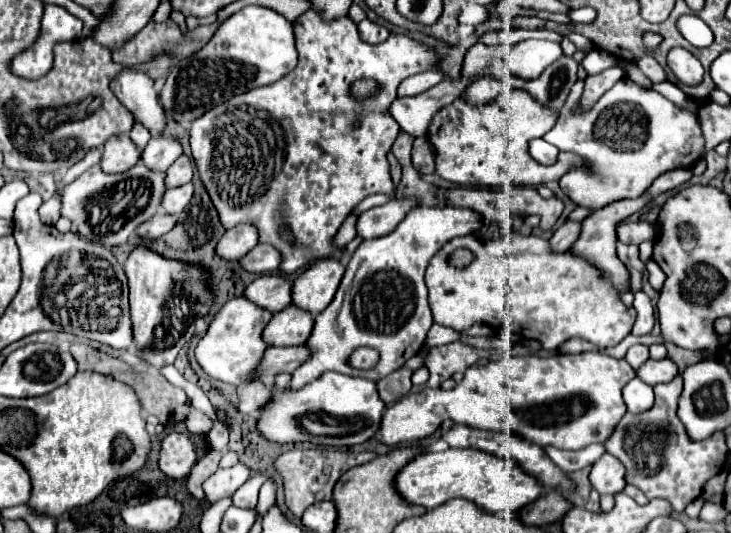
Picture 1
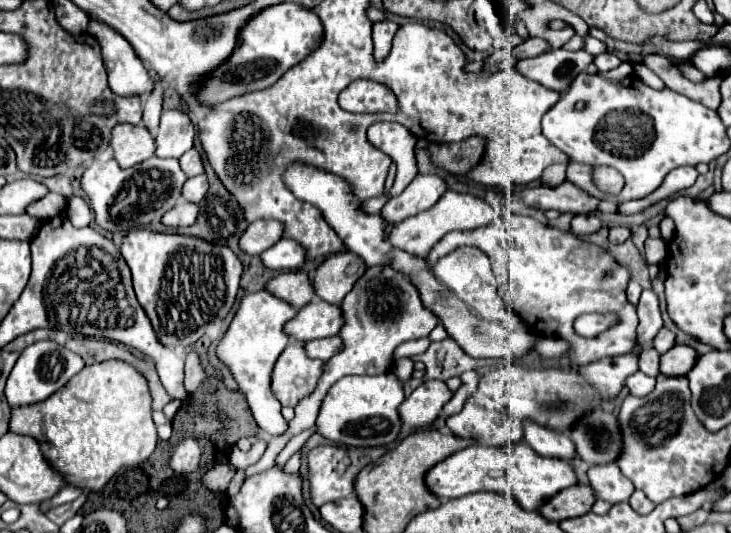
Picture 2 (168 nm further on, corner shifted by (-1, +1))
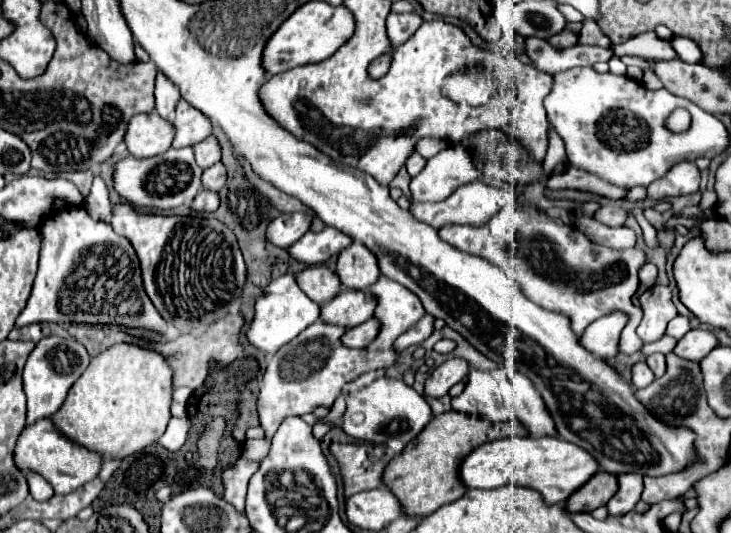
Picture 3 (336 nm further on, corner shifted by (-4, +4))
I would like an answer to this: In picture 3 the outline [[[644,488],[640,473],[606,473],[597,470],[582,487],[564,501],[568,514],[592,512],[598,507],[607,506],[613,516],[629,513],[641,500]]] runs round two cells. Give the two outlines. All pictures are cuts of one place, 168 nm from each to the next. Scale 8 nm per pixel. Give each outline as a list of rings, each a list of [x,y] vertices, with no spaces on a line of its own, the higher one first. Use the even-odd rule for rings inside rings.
[[[597,470],[582,487],[564,501],[564,508],[568,514],[592,512],[598,507],[606,506],[609,499],[615,495],[618,488],[616,474]]]
[[[620,473],[616,474],[618,488],[606,503],[608,514],[613,516],[629,513],[634,510],[635,504],[641,500],[644,488],[642,475],[640,473]]]

